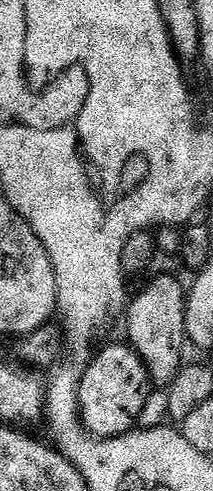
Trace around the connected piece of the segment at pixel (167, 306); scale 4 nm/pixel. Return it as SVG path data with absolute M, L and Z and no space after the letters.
M158 277L146 281L135 295L136 285L124 283L121 288L121 300L127 303L123 325L129 330L134 345L141 350L145 358L147 374L158 377L167 386L176 376L182 353L175 350L175 336L184 331L185 288L182 281L172 277Z

